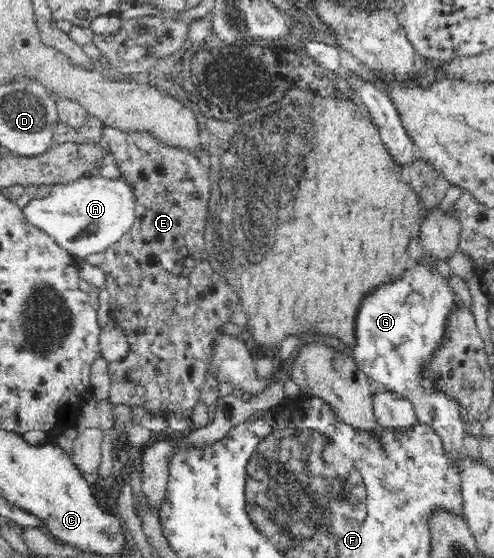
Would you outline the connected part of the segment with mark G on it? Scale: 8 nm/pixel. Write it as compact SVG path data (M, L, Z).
M417 266L414 271L407 269L402 280L388 282L367 295L358 314L358 343L353 359L373 384L398 392L414 404L418 421L439 436L440 454L461 479L466 458L463 455L464 424L459 419L457 405L433 393L429 383L419 377L421 364L441 340L447 310L459 301L443 281L438 274Z

